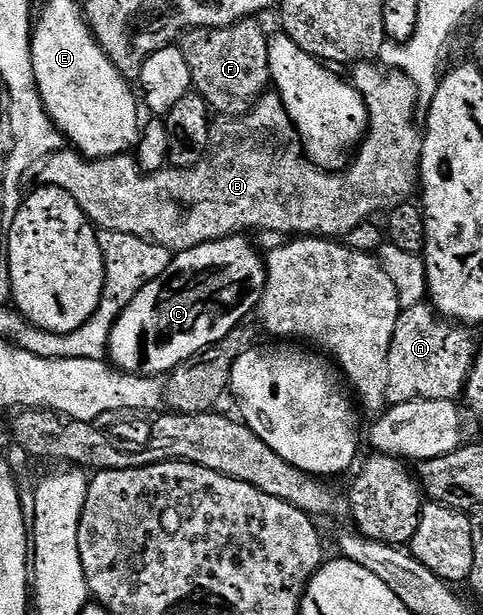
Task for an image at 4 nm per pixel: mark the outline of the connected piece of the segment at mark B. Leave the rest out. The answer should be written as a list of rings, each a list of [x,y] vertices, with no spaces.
[[[360,63],[354,66],[353,73],[355,90],[367,104],[369,123],[367,136],[358,146],[353,160],[342,171],[321,169],[305,159],[304,146],[278,93],[267,91],[250,113],[239,117],[220,116],[211,121],[211,144],[192,169],[168,167],[156,173],[144,173],[131,153],[92,159],[67,147],[43,162],[38,170],[40,182],[69,194],[96,230],[108,229],[121,231],[125,235],[137,235],[137,239],[152,241],[172,251],[192,249],[207,241],[220,241],[223,237],[247,231],[243,229],[316,235],[326,239],[342,238],[359,224],[370,222],[375,217],[374,213],[382,214],[414,198],[411,196],[414,193],[416,196],[421,185],[419,164],[423,154],[423,133],[420,126],[419,129],[415,126],[415,105],[420,104],[415,84],[406,74],[388,71],[375,63]]]

